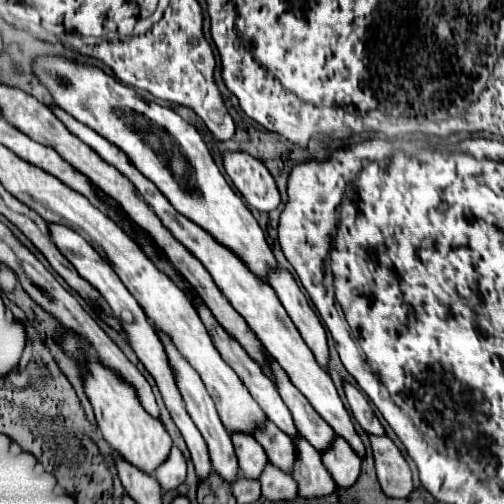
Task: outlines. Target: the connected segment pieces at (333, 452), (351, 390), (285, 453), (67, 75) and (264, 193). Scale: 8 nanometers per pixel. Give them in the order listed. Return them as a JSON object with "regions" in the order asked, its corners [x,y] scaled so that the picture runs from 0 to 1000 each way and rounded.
{"regions":[[[[669,867],[665,883],[657,883],[657,891],[649,891],[641,899],[641,923],[657,938],[669,966],[677,966],[677,970],[700,966],[716,942],[712,903],[677,867]]],[[[685,760],[685,784],[692,796],[692,812],[696,812],[700,827],[712,835],[712,843],[732,863],[764,863],[764,851],[760,851],[752,827],[740,819],[740,812],[736,812],[732,796],[720,788],[720,780],[708,768]]],[[[534,835],[534,843],[522,843],[522,851],[506,859],[506,871],[518,879],[534,915],[546,927],[554,927],[565,938],[581,935],[589,915],[589,891],[573,863],[565,863],[558,851],[550,851],[550,843]]],[[[77,113],[65,129],[65,149],[93,169],[121,216],[232,288],[359,427],[466,498],[518,558],[534,558],[530,546],[538,534],[558,534],[522,454],[482,395],[450,367],[395,260],[363,240],[339,212],[280,196],[268,177],[208,149],[196,133],[157,129],[125,113]]],[[[446,300],[442,331],[490,407],[514,419],[542,419],[558,403],[554,375],[526,323],[486,300]]]]}

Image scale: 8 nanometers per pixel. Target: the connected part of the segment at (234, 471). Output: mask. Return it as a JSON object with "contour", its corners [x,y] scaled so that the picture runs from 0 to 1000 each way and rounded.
{"contour":[[[308,653],[323,688],[327,688],[327,700],[331,700],[331,712],[335,712],[335,724],[343,732],[343,748],[347,748],[347,760],[355,768],[355,780],[363,788],[363,800],[367,800],[367,812],[375,819],[375,827],[383,831],[383,839],[391,843],[391,851],[399,855],[411,887],[415,887],[415,903],[419,903],[419,919],[423,919],[423,935],[446,950],[450,958],[466,958],[478,931],[474,931],[474,919],[470,919],[470,903],[466,903],[466,891],[462,891],[462,875],[458,875],[458,863],[446,855],[442,839],[435,835],[435,823],[431,823],[431,812],[395,748],[395,740],[387,740],[387,732],[375,724],[375,716],[355,700],[355,692],[347,692],[347,681],[327,665],[327,661],[315,661],[315,653]]]}

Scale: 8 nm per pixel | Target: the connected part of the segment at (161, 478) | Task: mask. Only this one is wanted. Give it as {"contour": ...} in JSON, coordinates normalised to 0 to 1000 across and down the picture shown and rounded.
{"contour":[[[343,887],[335,911],[308,935],[308,950],[319,958],[327,974],[347,974],[371,946],[371,923],[363,899]]]}

